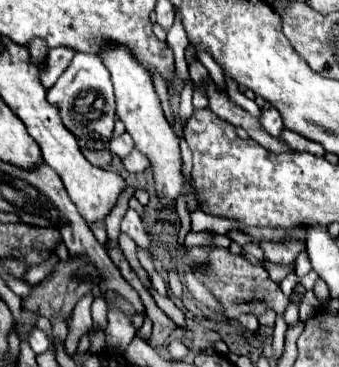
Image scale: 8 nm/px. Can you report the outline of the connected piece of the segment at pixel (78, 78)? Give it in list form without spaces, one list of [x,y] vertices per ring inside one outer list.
[[[78,52],[66,72],[58,78],[58,82],[48,90],[48,102],[60,106],[60,116],[64,126],[78,138],[86,132],[98,132],[102,136],[112,136],[114,120],[116,120],[116,104],[110,82],[110,72],[102,64],[98,54]]]

